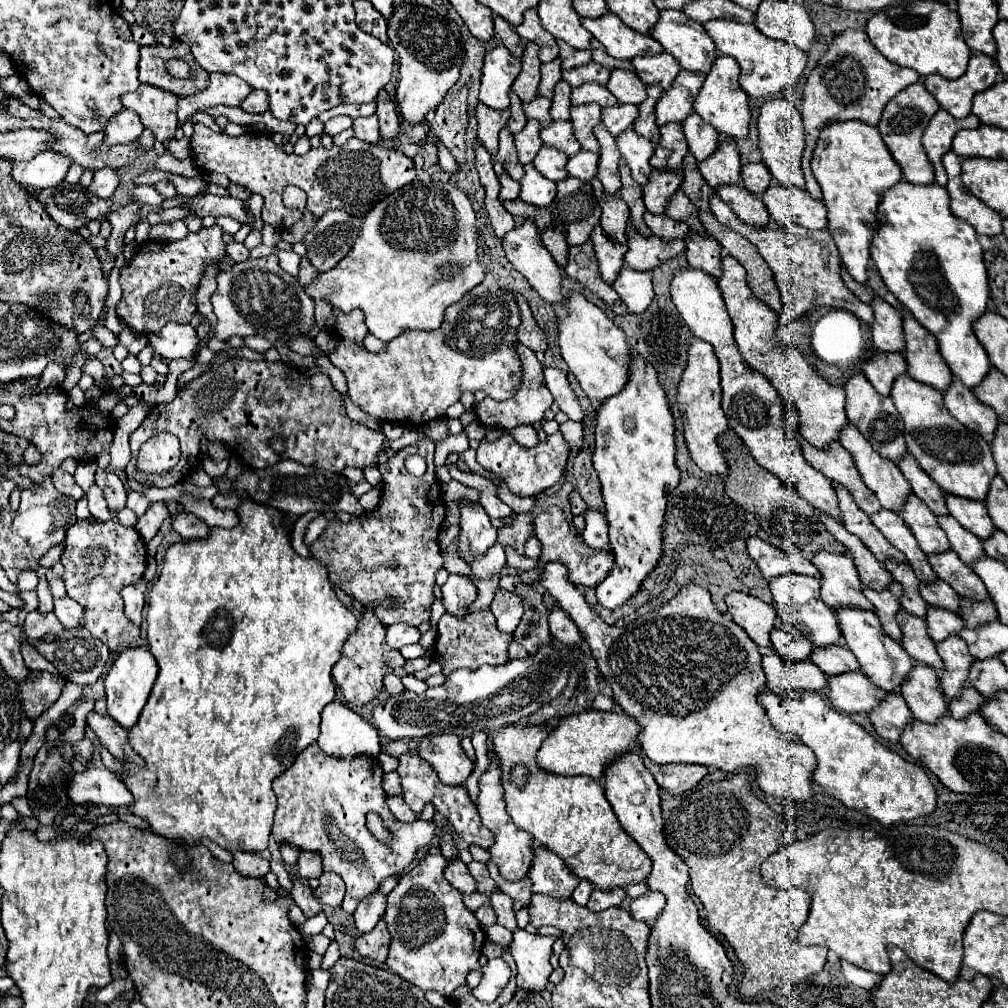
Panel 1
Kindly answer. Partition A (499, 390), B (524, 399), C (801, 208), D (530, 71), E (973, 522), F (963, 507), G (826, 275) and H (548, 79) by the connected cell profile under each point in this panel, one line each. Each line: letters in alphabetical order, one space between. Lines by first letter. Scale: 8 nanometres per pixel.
A
B
C
D
E F
G
H

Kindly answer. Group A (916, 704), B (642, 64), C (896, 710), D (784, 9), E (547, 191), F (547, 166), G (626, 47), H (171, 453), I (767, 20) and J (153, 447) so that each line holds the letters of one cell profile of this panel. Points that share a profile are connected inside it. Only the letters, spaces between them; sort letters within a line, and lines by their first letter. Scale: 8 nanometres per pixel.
A
B
C
D I
E
F
G
H J

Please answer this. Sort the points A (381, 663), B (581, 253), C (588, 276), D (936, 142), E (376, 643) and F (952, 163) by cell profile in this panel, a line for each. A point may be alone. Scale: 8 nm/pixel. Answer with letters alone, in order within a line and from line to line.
A E
B C
D
F

